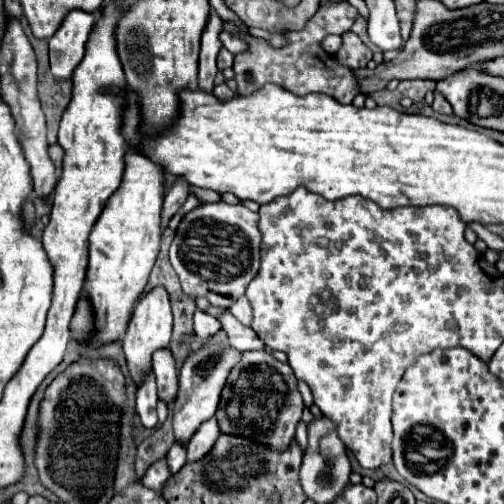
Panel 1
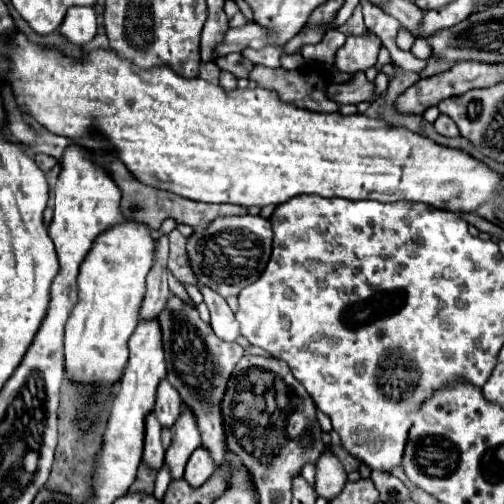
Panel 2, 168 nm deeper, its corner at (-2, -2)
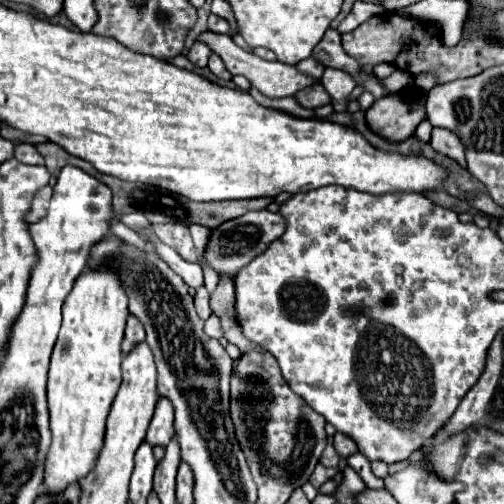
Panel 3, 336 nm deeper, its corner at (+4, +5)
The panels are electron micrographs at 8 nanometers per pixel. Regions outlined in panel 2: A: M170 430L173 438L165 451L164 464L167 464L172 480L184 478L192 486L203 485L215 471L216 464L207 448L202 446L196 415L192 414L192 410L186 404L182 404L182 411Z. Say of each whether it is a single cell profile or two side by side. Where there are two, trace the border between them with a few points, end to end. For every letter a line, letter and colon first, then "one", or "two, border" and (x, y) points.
A: two, border (201, 446), (188, 457), (182, 474), (183, 477)

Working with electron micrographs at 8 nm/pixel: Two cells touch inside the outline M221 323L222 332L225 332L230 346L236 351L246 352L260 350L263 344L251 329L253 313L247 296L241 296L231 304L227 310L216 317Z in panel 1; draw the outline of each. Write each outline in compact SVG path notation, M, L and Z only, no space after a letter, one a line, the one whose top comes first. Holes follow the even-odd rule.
M247 296L239 297L239 299L237 299L237 301L234 301L234 303L232 303L231 307L228 309L238 321L243 323L243 325L251 325L253 313Z
M228 308L216 318L220 321L222 332L225 332L230 346L236 351L246 352L262 349L263 344L259 337L256 337L253 329L238 321Z

